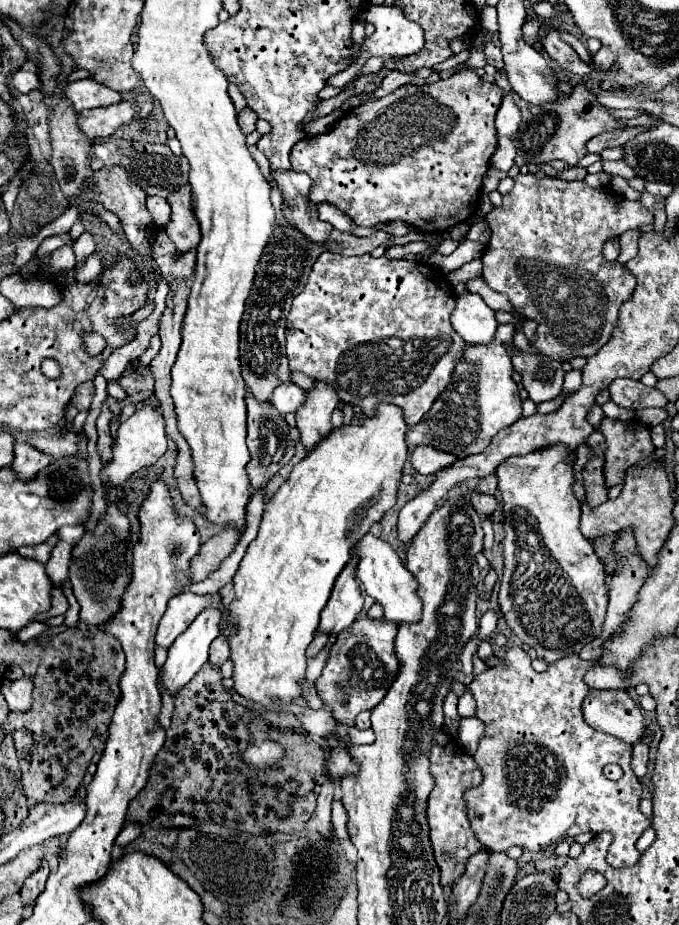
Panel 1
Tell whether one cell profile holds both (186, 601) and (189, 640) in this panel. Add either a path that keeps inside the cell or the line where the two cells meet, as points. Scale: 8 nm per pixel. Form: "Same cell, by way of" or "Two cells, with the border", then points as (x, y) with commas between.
Two cells, with the border (168, 649), (189, 628), (195, 621), (195, 618), (207, 608), (220, 610), (220, 622), (218, 625), (220, 635)

